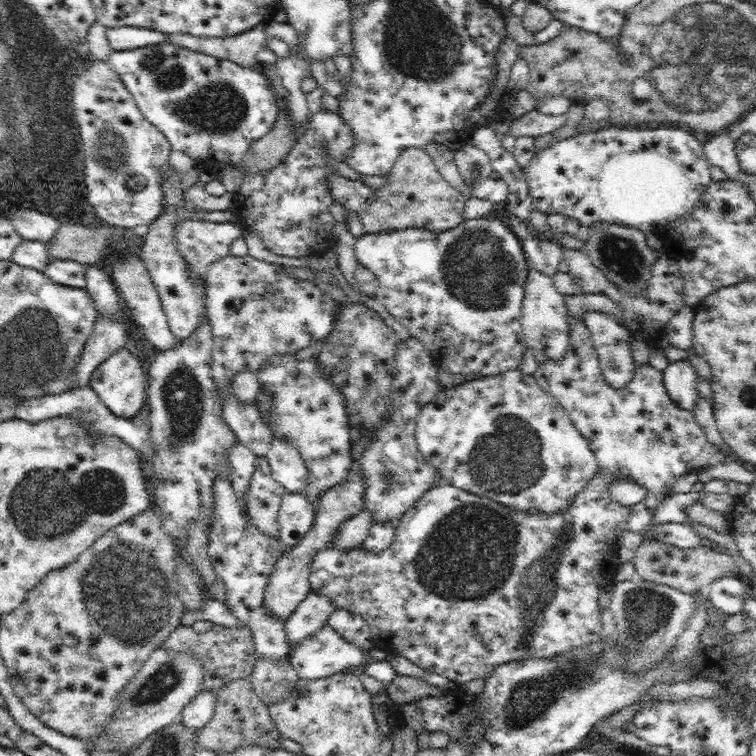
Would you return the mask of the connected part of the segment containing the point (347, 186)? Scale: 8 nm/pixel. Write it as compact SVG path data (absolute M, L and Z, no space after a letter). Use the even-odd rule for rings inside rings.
M338 174L329 177L328 185L330 185L332 199L346 207L348 212L352 211L356 214L366 206L366 201L373 194L373 188L360 180L351 180Z

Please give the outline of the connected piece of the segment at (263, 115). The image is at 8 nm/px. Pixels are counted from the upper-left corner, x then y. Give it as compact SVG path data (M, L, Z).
M170 42L130 50L112 50L108 63L134 97L144 118L160 129L172 150L188 155L197 169L208 170L208 160L214 158L216 168L231 164L244 173L244 160L250 146L272 130L279 113L281 100L274 96L272 85L261 70L194 52Z

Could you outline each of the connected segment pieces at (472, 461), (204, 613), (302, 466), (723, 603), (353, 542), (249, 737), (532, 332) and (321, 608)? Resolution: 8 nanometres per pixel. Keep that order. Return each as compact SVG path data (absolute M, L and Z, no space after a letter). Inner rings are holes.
M520 369L509 370L506 372L506 375L498 374L496 376L470 378L462 385L440 388L434 400L426 404L418 413L415 437L420 454L422 454L427 463L430 463L437 470L438 477L442 483L495 500L500 504L514 507L514 509L525 513L538 511L542 515L553 515L558 511L564 511L565 508L569 507L569 504L574 500L578 492L581 491L581 488L584 488L598 472L598 463L594 453L590 450L589 444L582 436L582 433L574 427L574 423L572 423L562 405L536 382L534 375L523 373Z
M207 598L206 602L198 609L198 612L186 609L186 612L182 614L182 626L187 630L197 621L210 621L226 629L241 625L238 618L230 613L225 601L214 598Z
M272 432L272 444L266 452L271 475L287 493L304 494L307 485L308 469L299 450L285 438L278 438Z
M725 576L717 578L707 586L708 605L717 608L722 614L738 615L752 589L742 577Z
M365 508L356 516L338 525L331 547L338 550L348 550L348 548L361 546L368 534L370 525L374 522L373 514Z
M250 677L222 685L212 718L199 731L194 732L198 745L217 754L230 753L243 745L254 744L268 749L280 749L280 731L276 729L274 721L270 718L268 706L262 703L257 695L254 693Z
M533 267L528 268L521 310L521 323L527 350L540 363L544 360L562 360L568 348L568 318L570 318L563 294L557 291L552 277Z
M310 590L306 598L296 606L296 611L284 622L290 649L296 648L308 636L323 628L336 609L328 596Z

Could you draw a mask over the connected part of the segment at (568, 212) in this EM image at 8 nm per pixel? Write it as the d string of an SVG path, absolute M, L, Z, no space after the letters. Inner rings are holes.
M610 125L596 131L581 132L577 136L568 138L556 143L552 143L547 148L537 151L536 155L532 158L529 165L524 168L525 180L529 185L528 193L530 193L531 200L533 200L533 210L540 211L541 213L548 214L562 214L564 217L575 219L584 228L590 228L594 223L608 223L608 224L621 224L630 228L638 228L642 232L648 232L652 228L660 229L670 222L684 216L691 212L698 202L701 202L702 196L708 186L713 182L710 176L710 162L706 157L703 144L693 136L690 130L686 128L676 128L667 125L645 125L639 128L622 128L622 126Z

